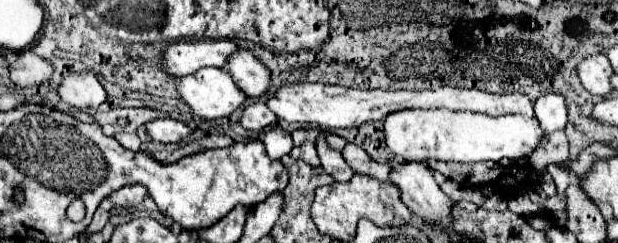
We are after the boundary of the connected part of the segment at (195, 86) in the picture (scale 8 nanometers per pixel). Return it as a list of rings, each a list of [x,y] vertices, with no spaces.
[[[203,67],[177,83],[181,99],[203,119],[229,117],[247,101],[247,95],[233,83],[231,75],[219,67]]]

